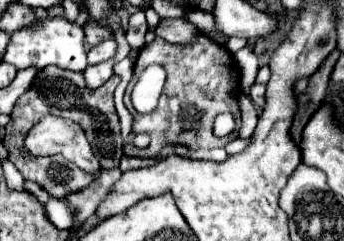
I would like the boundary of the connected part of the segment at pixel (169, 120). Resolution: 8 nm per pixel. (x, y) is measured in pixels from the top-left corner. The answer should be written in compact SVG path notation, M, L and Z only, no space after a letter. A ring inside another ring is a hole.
M203 33L199 37L195 37L195 41L191 41L191 45L171 45L171 43L157 37L151 45L145 45L141 49L139 59L135 63L135 69L133 69L133 77L131 77L127 91L125 91L125 105L133 113L133 135L147 133L151 137L151 143L149 143L149 147L139 149L133 145L133 141L127 141L125 155L153 159L153 157L157 157L157 153L165 145L179 145L181 143L179 133L189 135L185 139L185 145L193 147L193 149L205 147L205 145L225 147L231 139L239 137L239 127L235 127L235 131L229 137L219 139L213 135L213 121L219 113L229 111L235 115L235 119L239 123L241 113L239 113L237 97L239 97L239 67L235 65L235 57L227 47L215 43L213 39L209 39ZM151 63L159 63L167 69L167 81L165 81L165 89L159 97L157 109L143 115L143 113L137 113L135 107L131 105L131 89L139 81L143 69L149 67Z

